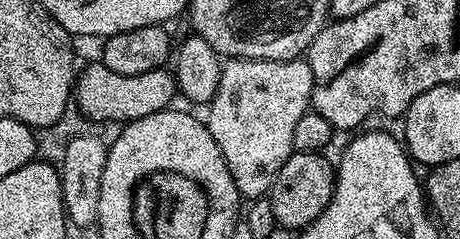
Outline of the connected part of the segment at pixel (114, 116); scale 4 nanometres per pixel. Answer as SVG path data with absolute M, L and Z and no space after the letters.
M96 62L85 68L83 65L74 81L74 103L88 122L113 120L116 126L123 126L129 120L165 111L177 96L176 77L167 67L155 68L146 74L114 74L110 66Z

